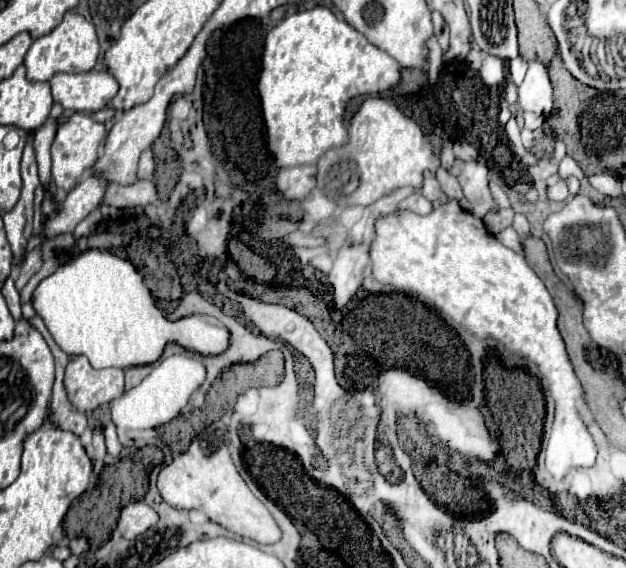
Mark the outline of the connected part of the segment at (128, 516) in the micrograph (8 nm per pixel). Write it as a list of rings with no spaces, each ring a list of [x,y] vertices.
[[[131,502],[121,510],[119,522],[111,536],[119,536],[134,545],[137,536],[155,526],[157,520],[159,516],[151,506],[147,506],[145,502]]]

